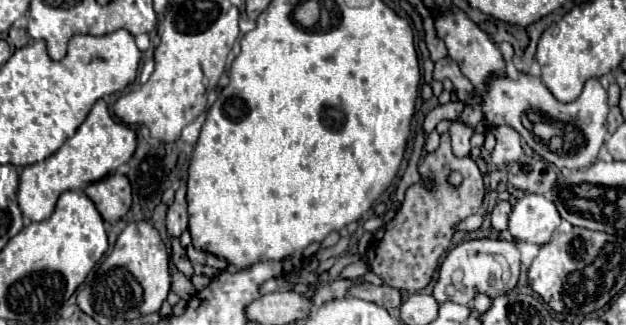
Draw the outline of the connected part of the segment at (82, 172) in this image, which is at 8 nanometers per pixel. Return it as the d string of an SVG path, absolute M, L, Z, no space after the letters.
M99 100L79 130L47 160L25 166L19 178L19 208L31 222L41 222L55 210L57 198L67 190L79 190L87 184L113 174L121 164L127 164L137 148L137 134L131 126L113 120L107 104Z

